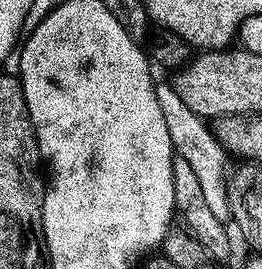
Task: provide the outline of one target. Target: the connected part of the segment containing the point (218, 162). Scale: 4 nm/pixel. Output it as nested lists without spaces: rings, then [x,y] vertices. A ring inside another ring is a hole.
[[[155,82],[154,92],[156,101],[160,101],[160,109],[164,112],[164,121],[168,125],[168,137],[172,137],[174,154],[179,159],[188,161],[188,166],[194,171],[195,176],[204,192],[204,197],[208,204],[208,209],[212,209],[215,217],[220,217],[223,221],[230,219],[228,197],[226,196],[226,179],[228,174],[228,164],[226,165],[227,152],[221,143],[218,142],[211,124],[207,120],[201,119],[184,101],[180,101],[180,93],[169,82]]]

